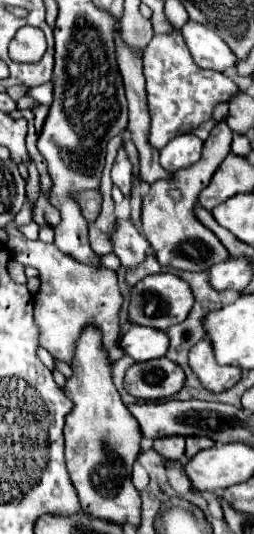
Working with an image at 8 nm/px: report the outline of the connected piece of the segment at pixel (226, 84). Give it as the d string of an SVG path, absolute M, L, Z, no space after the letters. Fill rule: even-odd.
M179 30L153 36L143 54L143 74L147 80L147 104L151 114L149 146L157 150L163 148L179 132L187 134L199 124L211 120L213 106L217 102L229 100L229 96L237 92L237 86L223 72L203 70L193 62Z

